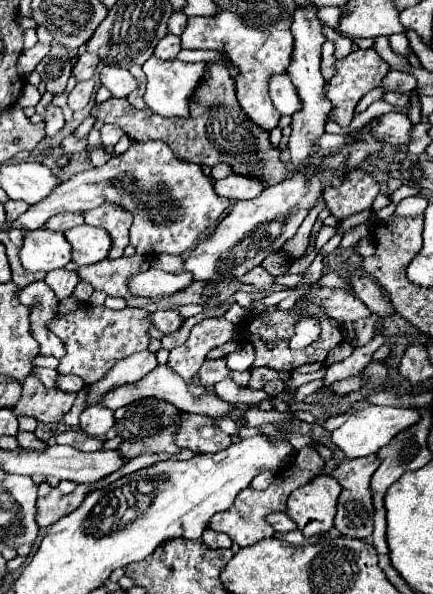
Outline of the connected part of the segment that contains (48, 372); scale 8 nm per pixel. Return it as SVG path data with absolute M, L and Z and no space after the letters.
M33 367L33 371L31 373L35 373L39 379L41 379L41 383L45 385L45 387L55 387L57 385L57 371L55 369L43 369L43 367Z

